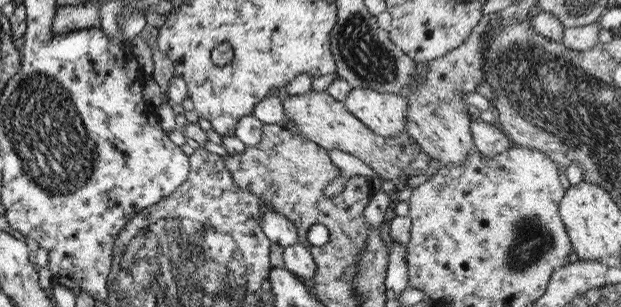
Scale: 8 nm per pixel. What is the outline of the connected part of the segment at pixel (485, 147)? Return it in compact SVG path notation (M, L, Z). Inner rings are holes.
M488 117L472 118L469 121L469 131L474 149L486 159L492 159L492 155L500 154L513 145Z

